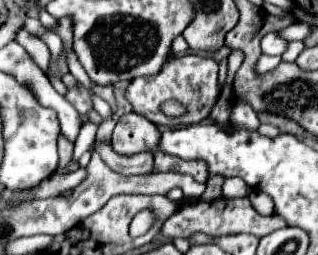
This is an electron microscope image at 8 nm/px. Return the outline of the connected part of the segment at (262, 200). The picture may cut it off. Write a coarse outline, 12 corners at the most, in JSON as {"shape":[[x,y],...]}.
{"shape":[[252,190],[248,200],[262,216],[272,214],[270,196]]}

